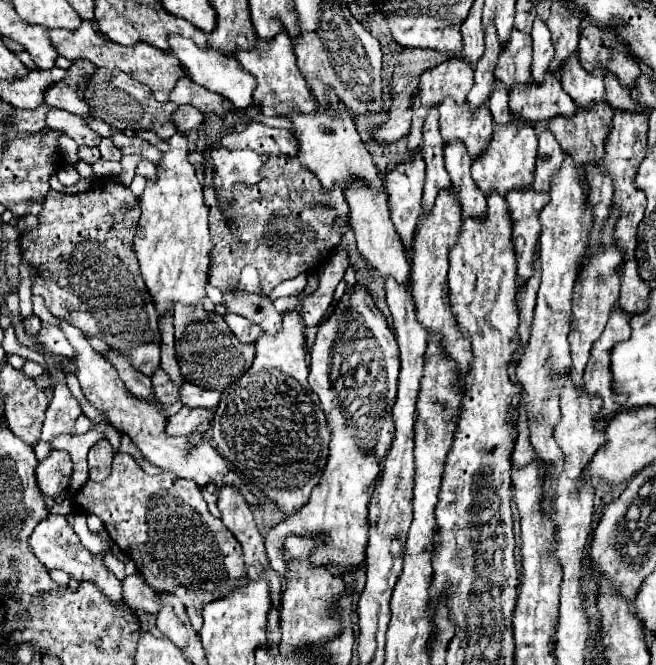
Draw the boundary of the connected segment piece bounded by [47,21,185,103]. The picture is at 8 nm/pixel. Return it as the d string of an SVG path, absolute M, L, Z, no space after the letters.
M83 21L79 25L79 29L75 29L75 31L67 31L67 29L47 29L47 31L49 31L49 41L53 41L57 53L63 55L65 59L69 59L69 61L87 59L93 65L99 65L99 67L105 67L105 69L121 69L127 75L141 81L143 85L147 85L153 91L153 97L161 103L165 103L169 99L169 93L173 91L177 79L185 75L181 63L171 53L161 51L157 47L151 47L143 41L139 45L133 45L133 47L117 45L117 43L105 39L101 33L97 33L93 29L91 21Z

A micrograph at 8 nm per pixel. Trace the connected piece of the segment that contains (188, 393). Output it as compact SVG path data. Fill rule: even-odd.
M183 383L179 387L179 401L185 407L215 407L219 403L219 393L217 391L209 391L209 389L201 389L193 383Z

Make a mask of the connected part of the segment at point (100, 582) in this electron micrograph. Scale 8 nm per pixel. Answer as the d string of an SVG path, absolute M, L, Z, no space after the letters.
M49 515L47 519L43 519L31 533L29 537L29 547L33 549L35 557L47 567L47 569L61 569L69 575L73 575L77 581L93 581L97 583L97 587L111 599L115 601L117 605L123 605L121 601L121 581L109 573L105 567L103 567L103 561L97 559L95 555L91 555L81 543L79 543L79 537L77 533L67 525L65 517L63 515Z

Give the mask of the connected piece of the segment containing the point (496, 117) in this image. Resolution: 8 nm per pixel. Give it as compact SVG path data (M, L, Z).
M493 81L493 93L489 97L489 111L493 115L493 121L495 125L501 125L501 123L507 123L511 119L509 115L509 107L507 107L507 89L503 89L503 85L499 81Z

